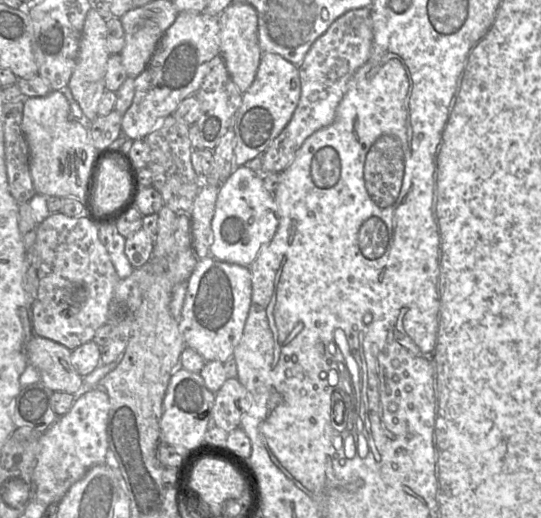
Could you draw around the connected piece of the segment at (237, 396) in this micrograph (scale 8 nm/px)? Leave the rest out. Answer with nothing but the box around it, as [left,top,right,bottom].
[212,378,249,433]

